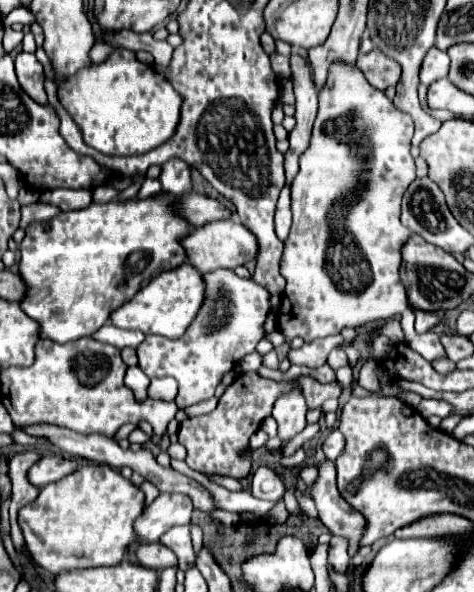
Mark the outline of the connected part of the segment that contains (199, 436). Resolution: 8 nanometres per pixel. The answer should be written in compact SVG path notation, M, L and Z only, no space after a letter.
M258 372L240 374L224 392L214 412L198 418L188 418L180 424L178 442L186 448L186 464L206 476L230 476L242 480L250 476L252 458L244 458L250 436L258 430L260 422L270 416L272 404L280 392L286 392L286 382L274 382L258 376Z

